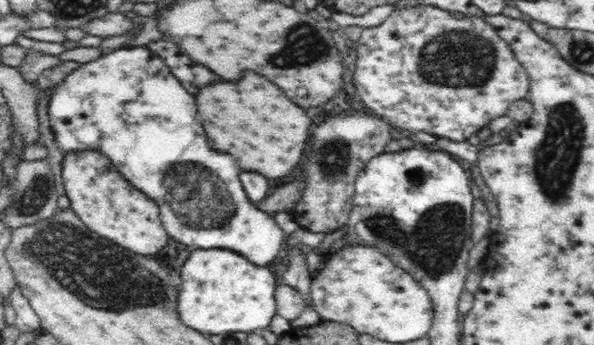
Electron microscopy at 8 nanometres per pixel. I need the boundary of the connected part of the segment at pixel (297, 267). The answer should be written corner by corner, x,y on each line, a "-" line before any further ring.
293,250
287,255
288,270
284,272
280,280
284,284
295,288
299,293
305,306
312,306
313,300
310,292
311,273
308,271
306,256
299,251

